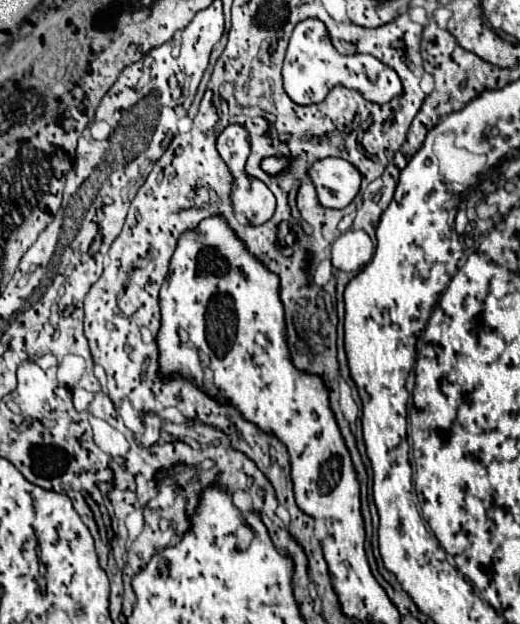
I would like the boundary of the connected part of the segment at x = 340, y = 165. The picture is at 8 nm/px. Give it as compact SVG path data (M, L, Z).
M326 157L310 167L310 178L320 204L328 209L342 209L360 189L360 173L340 157Z

